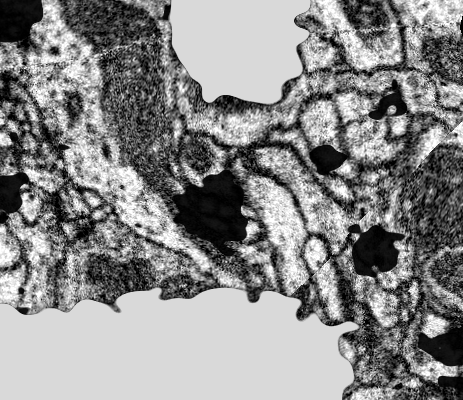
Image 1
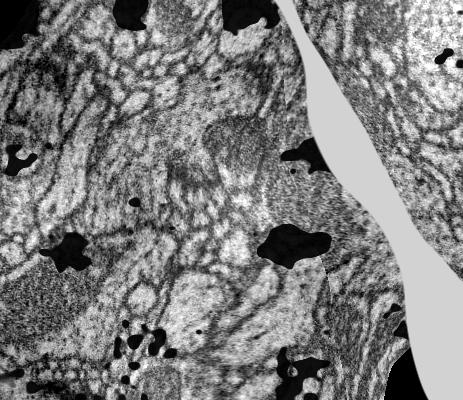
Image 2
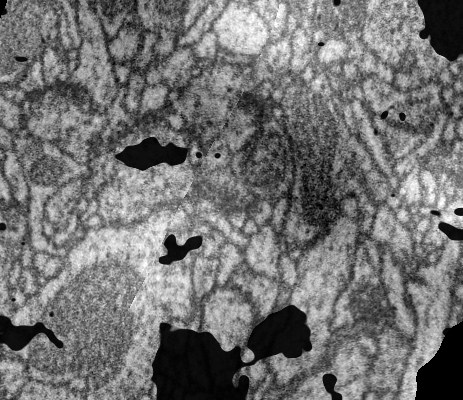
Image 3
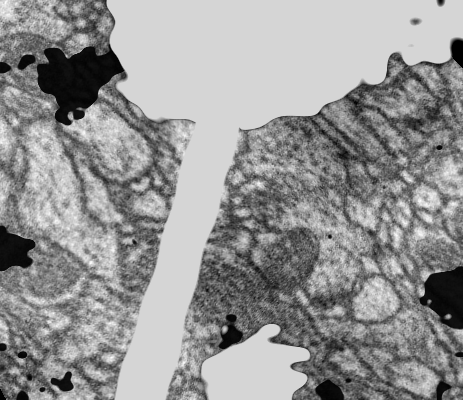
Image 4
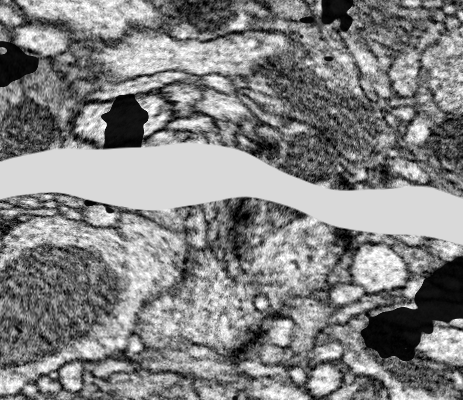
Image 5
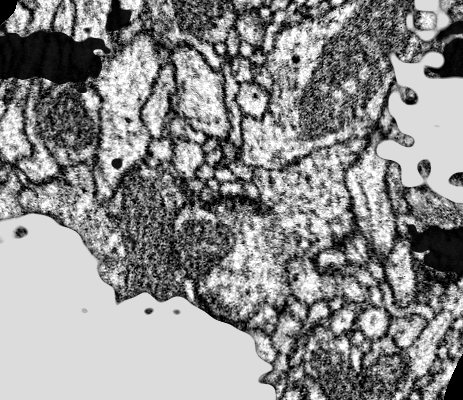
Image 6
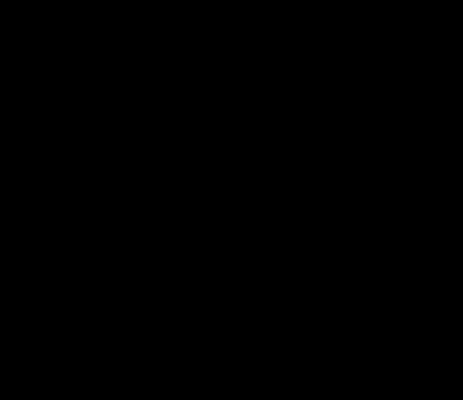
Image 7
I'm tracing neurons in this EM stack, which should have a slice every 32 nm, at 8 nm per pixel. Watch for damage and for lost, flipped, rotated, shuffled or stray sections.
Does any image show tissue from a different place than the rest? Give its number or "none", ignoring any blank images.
1

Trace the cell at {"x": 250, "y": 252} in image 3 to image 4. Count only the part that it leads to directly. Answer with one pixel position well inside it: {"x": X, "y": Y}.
{"x": 152, "y": 204}

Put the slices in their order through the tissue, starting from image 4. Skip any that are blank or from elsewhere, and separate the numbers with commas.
4, 2, 6, 5, 3

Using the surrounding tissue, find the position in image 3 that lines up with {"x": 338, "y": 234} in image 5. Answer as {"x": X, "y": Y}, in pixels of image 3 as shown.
{"x": 248, "y": 104}

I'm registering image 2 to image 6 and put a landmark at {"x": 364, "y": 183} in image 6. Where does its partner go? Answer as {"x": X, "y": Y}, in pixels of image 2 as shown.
{"x": 72, "y": 184}

